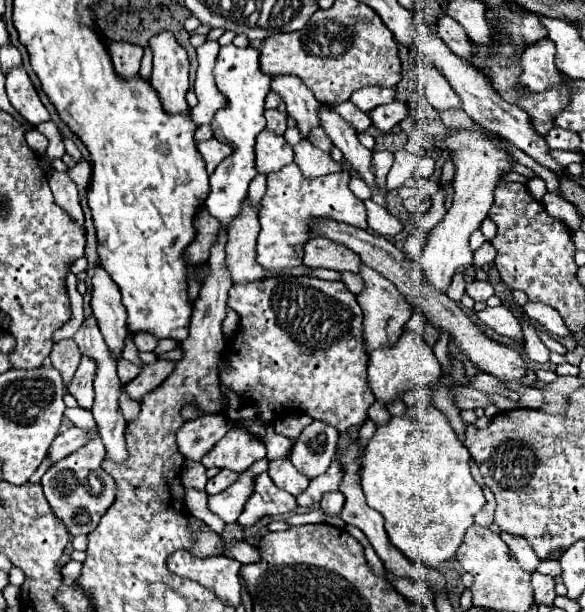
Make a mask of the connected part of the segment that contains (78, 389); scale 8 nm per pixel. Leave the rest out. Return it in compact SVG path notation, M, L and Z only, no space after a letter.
M83 357L79 369L75 371L75 377L71 379L67 391L77 399L79 407L83 409L91 409L93 405L93 377L95 377L95 365L93 361L89 361L87 357Z

